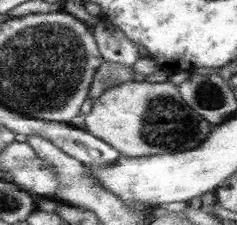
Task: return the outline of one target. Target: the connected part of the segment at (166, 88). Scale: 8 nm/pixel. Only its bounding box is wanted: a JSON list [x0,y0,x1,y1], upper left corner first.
[84,81,213,157]

